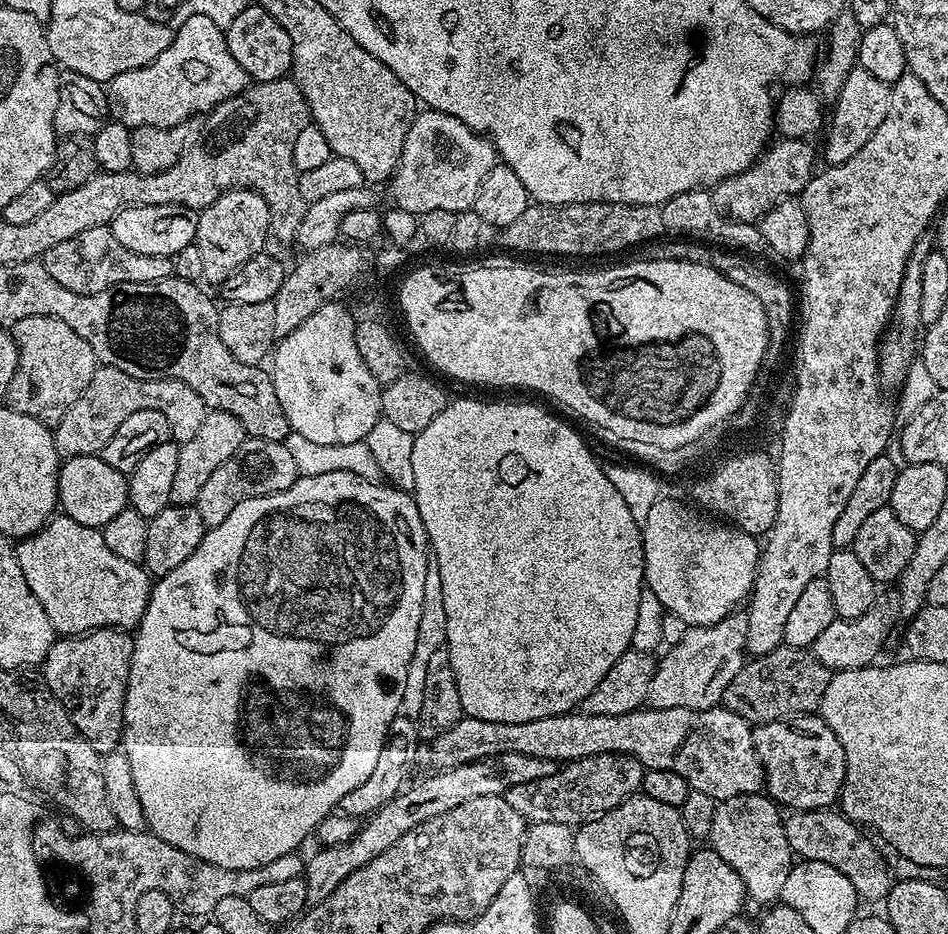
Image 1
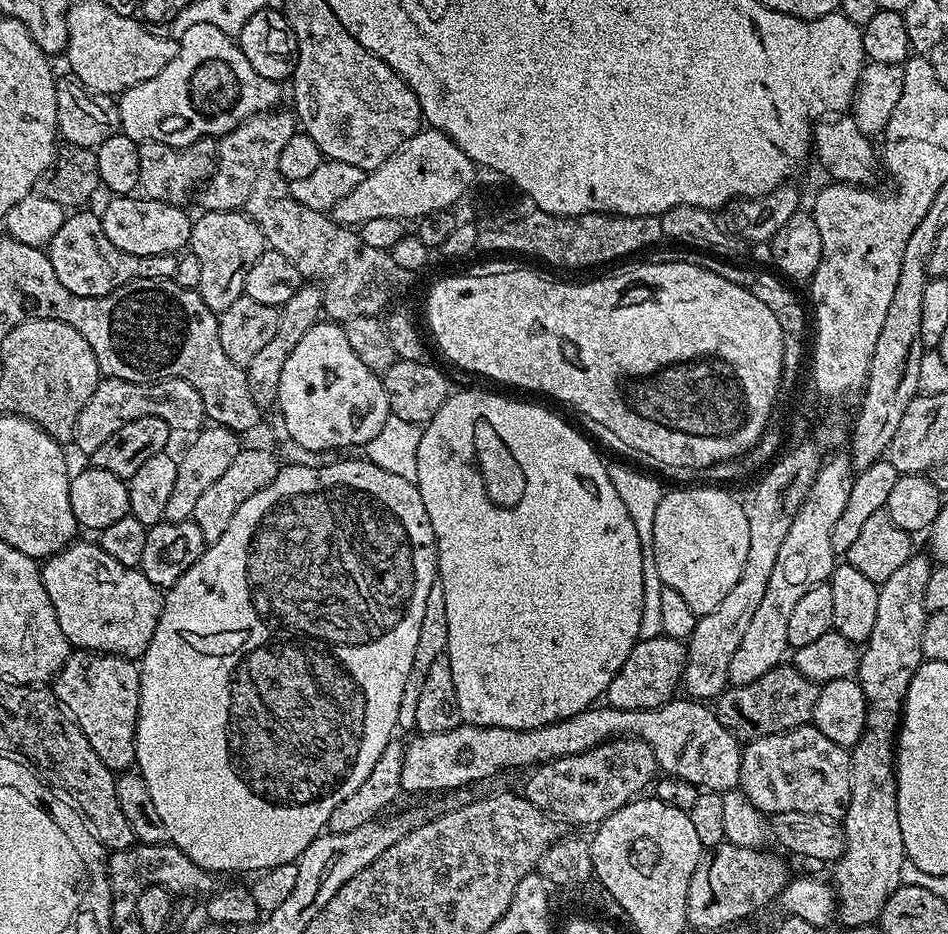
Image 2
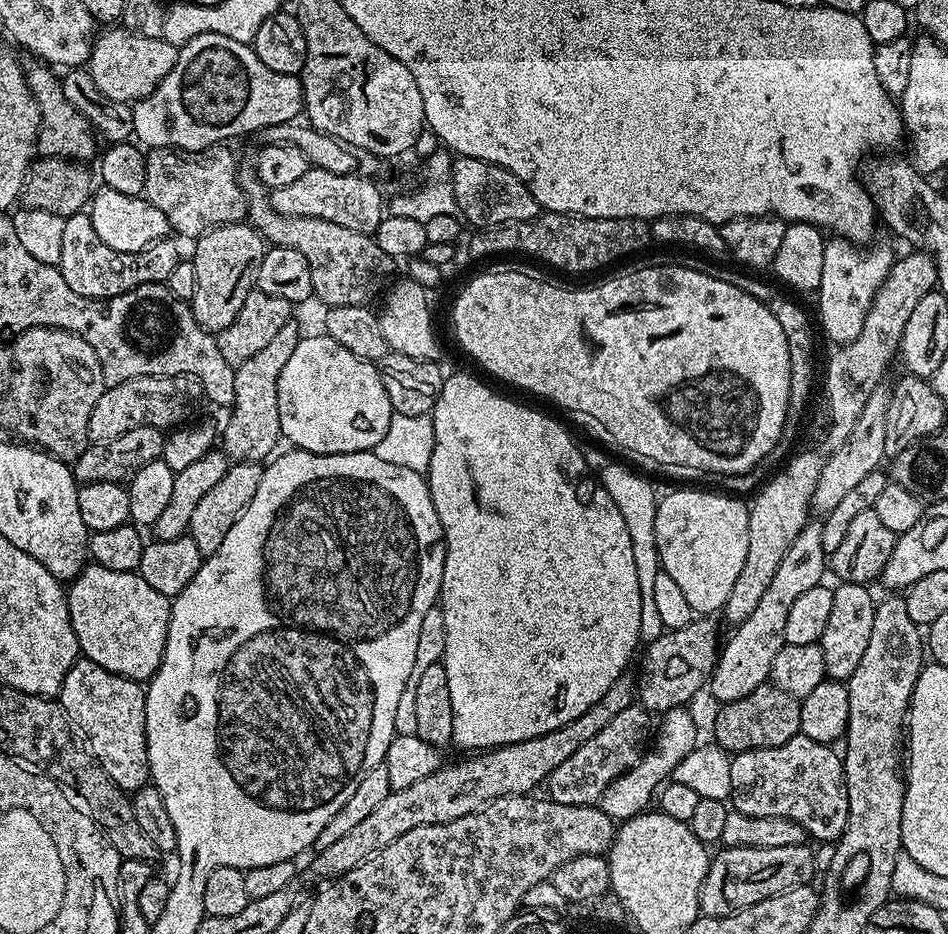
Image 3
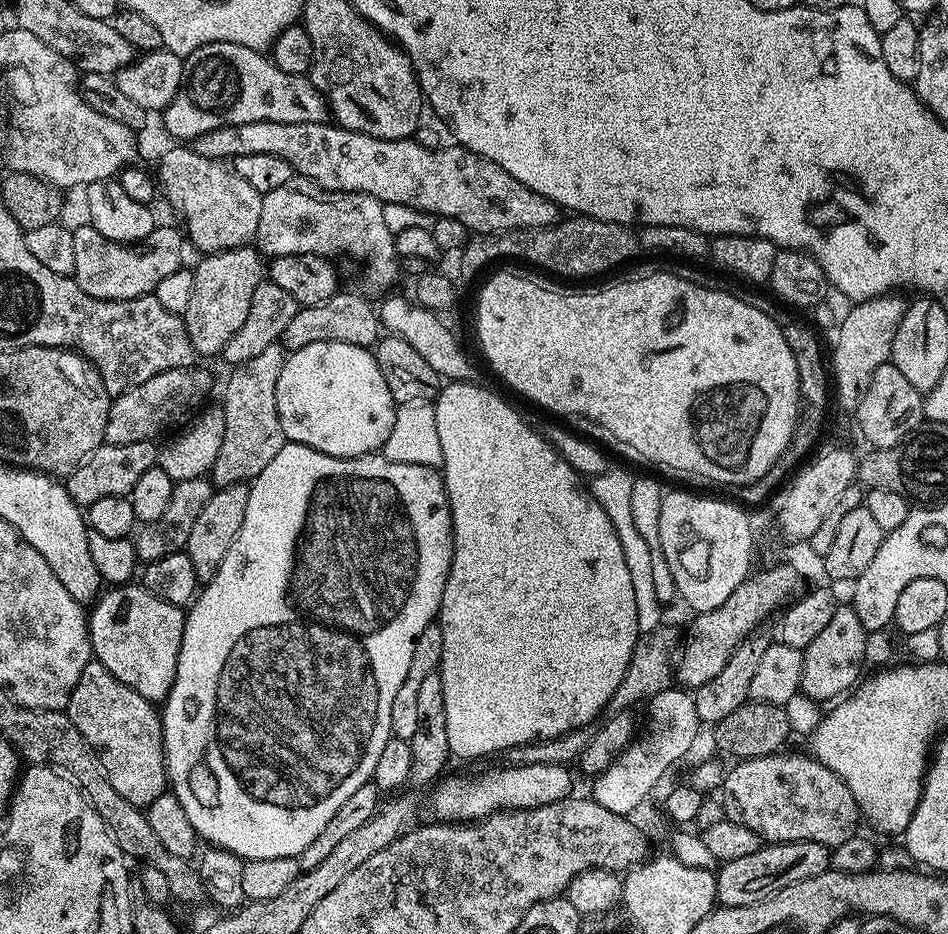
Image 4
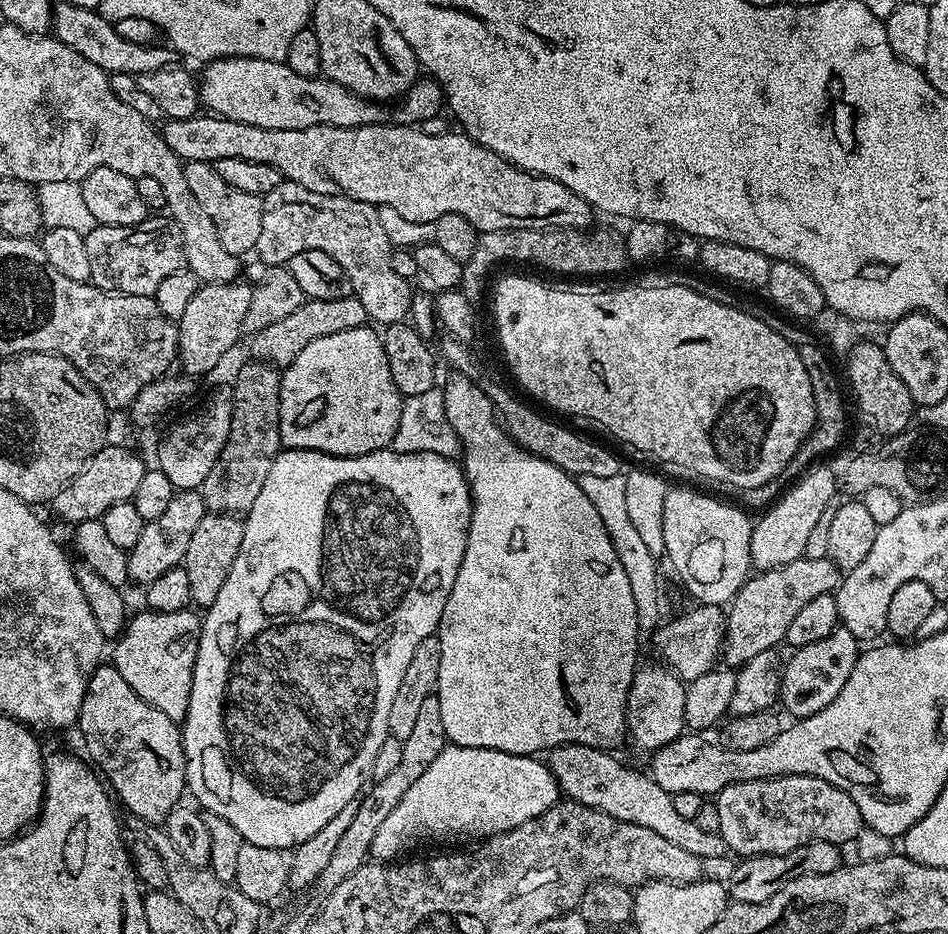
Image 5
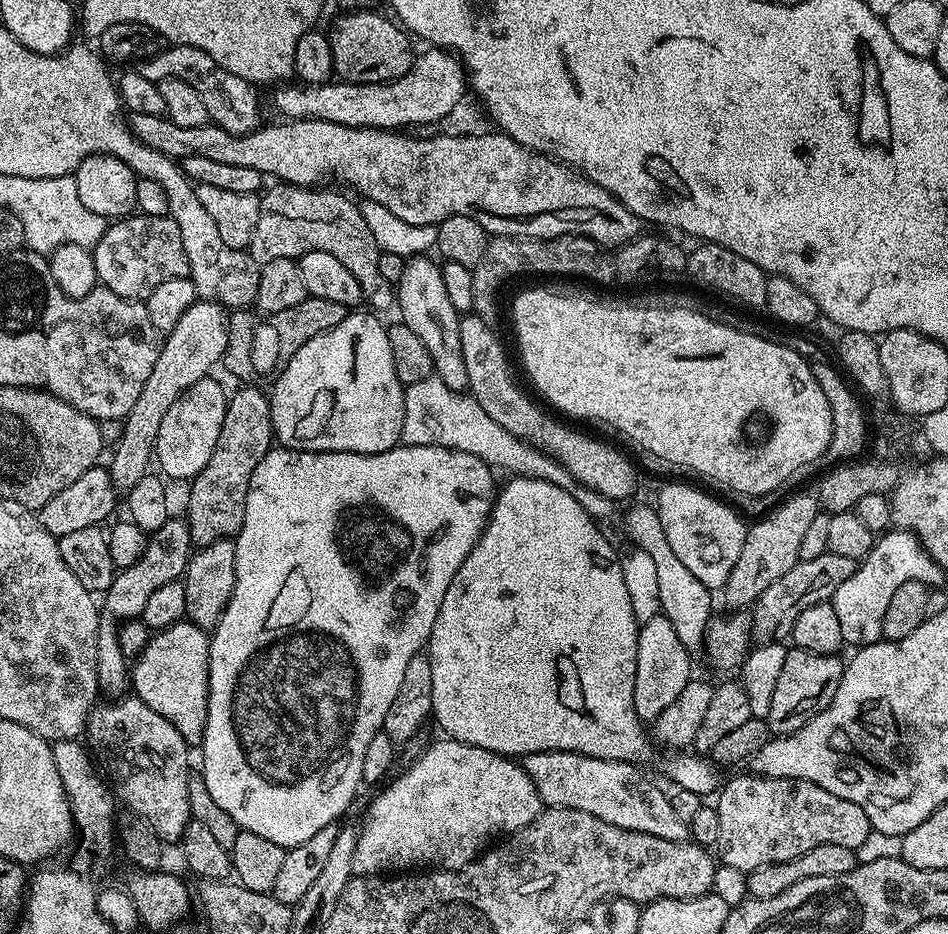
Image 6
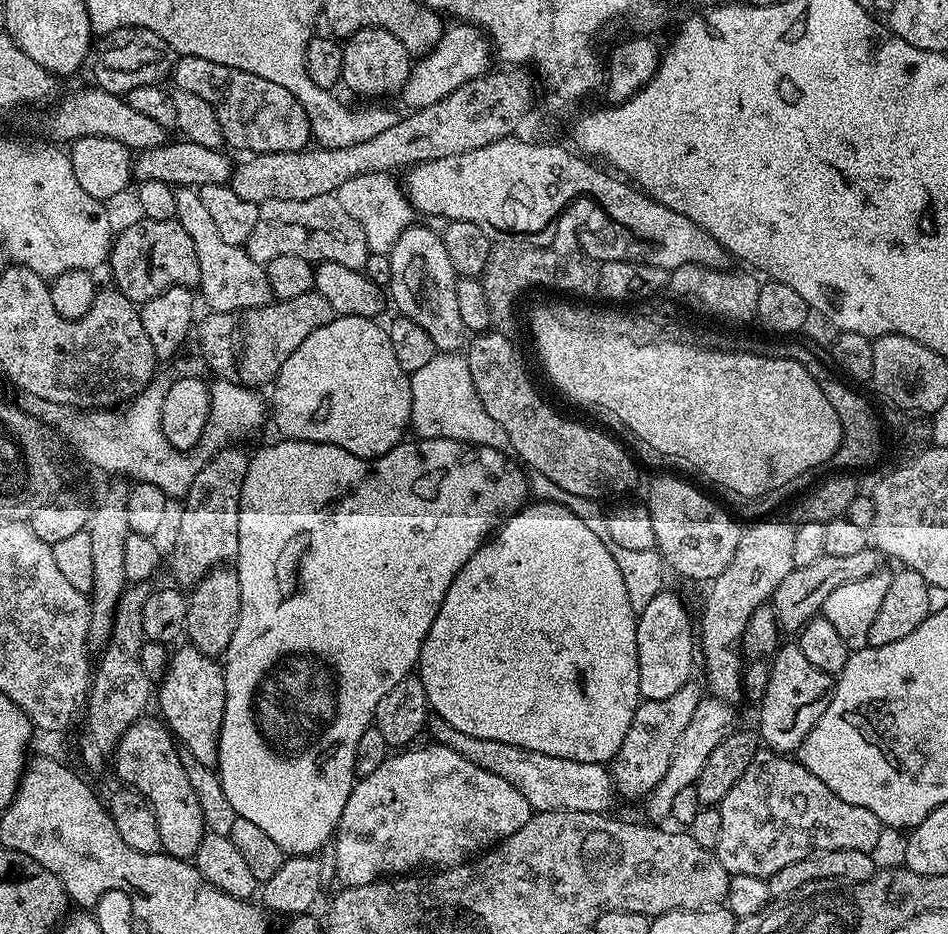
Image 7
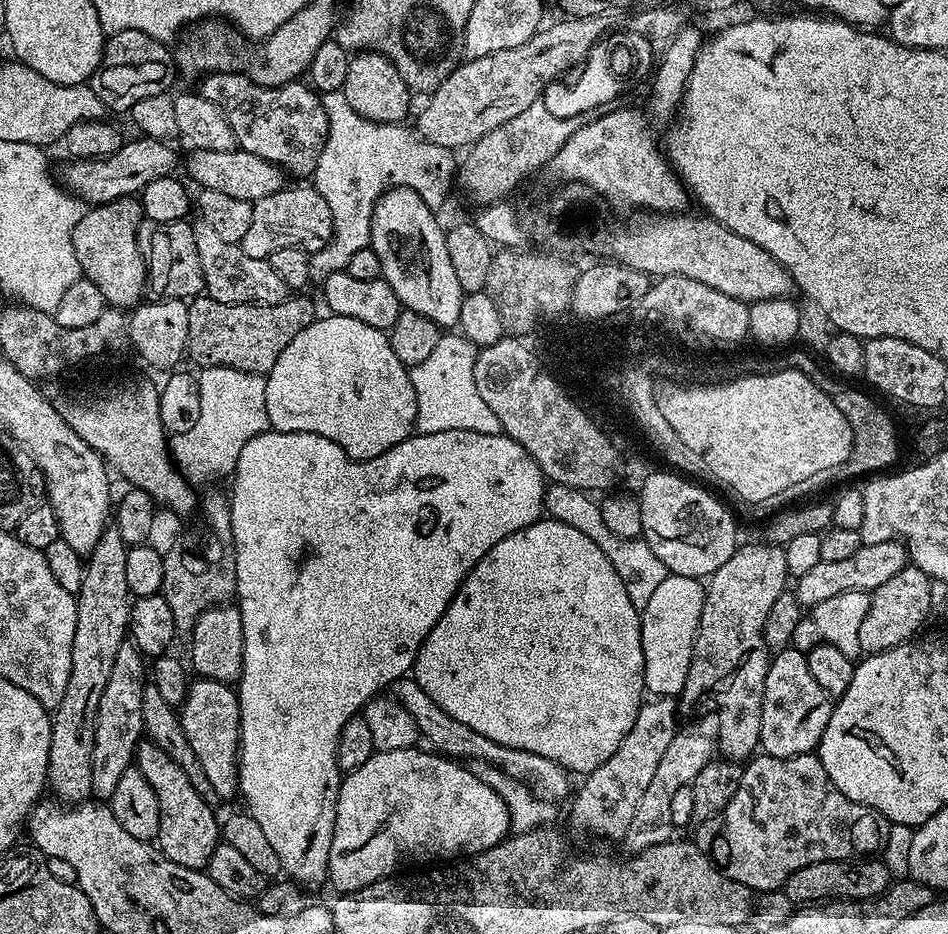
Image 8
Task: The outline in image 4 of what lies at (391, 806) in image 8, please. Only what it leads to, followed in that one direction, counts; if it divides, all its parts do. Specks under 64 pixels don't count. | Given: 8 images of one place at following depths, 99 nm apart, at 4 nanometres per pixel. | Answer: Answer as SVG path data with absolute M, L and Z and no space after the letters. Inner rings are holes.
M514 764L492 768L489 772L480 772L471 780L468 776L452 777L445 775L440 783L435 785L436 793L432 796L432 808L436 811L435 819L440 822L475 822L484 819L492 812L503 812L510 808L537 808L550 802L564 800L573 791L572 776L569 769L562 764Z

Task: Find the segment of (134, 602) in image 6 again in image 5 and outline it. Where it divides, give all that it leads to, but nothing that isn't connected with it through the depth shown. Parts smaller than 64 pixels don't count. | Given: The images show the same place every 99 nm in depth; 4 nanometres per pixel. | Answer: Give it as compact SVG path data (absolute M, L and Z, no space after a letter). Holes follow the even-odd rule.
M177 491L170 506L166 506L165 512L159 518L147 521L138 542L134 542L134 546L127 549L129 581L137 580L140 586L147 586L150 582L154 582L154 578L166 574L166 570L181 567L186 546L190 546L190 538L194 530L198 530L198 522L202 522L205 514L204 500L199 491Z

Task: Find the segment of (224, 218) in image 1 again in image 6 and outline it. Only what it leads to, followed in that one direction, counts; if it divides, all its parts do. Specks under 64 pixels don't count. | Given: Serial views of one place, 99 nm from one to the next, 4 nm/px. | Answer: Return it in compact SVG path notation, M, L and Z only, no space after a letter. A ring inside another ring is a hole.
M197 298L190 310L182 314L178 326L174 326L174 330L170 330L163 337L158 362L154 362L154 371L150 378L146 378L146 386L142 386L142 394L138 394L134 410L130 410L130 414L124 417L124 429L120 432L116 453L113 454L112 461L107 461L106 464L117 493L127 494L134 490L135 484L143 476L149 475L148 463L153 463L158 426L162 426L162 417L166 410L170 410L170 406L174 406L176 399L186 390L190 390L194 382L209 375L213 371L212 367L223 361L224 351L228 348L228 317L229 313L223 304Z

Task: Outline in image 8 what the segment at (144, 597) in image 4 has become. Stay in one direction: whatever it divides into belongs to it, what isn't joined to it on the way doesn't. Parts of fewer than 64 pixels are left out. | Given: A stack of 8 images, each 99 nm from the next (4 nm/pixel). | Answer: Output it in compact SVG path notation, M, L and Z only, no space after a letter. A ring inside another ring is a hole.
M196 678L188 685L184 703L178 709L180 725L190 750L202 766L202 774L214 786L217 797L228 800L238 792L238 745L240 742L240 698L232 684Z

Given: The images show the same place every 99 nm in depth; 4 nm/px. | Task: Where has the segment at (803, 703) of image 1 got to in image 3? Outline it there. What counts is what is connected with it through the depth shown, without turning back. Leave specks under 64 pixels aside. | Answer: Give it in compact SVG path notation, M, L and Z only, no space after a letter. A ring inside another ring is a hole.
M771 682L758 686L758 690L750 690L746 698L720 704L717 709L716 721L712 724L714 740L729 754L782 746L782 742L790 742L790 738L800 735L800 700L786 694L786 690L778 690Z

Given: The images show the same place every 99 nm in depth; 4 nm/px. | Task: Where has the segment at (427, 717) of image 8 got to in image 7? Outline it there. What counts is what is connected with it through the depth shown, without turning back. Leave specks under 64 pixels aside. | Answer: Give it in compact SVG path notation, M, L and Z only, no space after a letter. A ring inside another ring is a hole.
M429 715L426 725L426 732L435 743L446 746L450 750L454 750L454 754L462 754L462 758L466 758L466 762L474 762L474 766L482 766L482 770L490 770L490 774L498 774L498 778L506 778L506 782L510 782L510 786L514 786L514 790L518 790L518 794L522 794L522 798L526 798L526 802L530 802L530 806L536 812L603 812L607 813L608 808L614 801L614 789L612 786L611 771L603 764L591 764L590 762L574 762L570 758L554 758L550 754L538 754L538 750L526 750L522 746L510 746L510 742L493 742L490 738L473 738L470 734L462 734L462 730L454 730L454 726L450 726L450 722L446 722L441 716Z

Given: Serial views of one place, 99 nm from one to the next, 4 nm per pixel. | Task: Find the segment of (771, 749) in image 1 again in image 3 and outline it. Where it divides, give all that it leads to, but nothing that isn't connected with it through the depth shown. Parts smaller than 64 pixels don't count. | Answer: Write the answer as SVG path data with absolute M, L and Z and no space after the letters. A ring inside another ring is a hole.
M795 736L782 746L737 752L730 760L730 804L735 811L754 818L790 818L802 826L809 837L835 842L846 830L850 802L846 794L844 762L831 744L818 742L815 736Z

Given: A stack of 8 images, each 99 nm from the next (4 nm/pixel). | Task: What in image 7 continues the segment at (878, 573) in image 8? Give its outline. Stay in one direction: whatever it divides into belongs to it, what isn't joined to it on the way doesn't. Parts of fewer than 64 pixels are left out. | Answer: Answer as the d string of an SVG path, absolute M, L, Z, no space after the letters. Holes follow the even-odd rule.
M870 546L866 550L857 550L846 558L843 555L839 558L824 555L810 566L798 566L792 569L780 583L778 590L774 590L770 601L781 629L785 633L799 633L801 627L823 609L826 598L830 598L833 590L846 586L846 582L862 582L862 578L870 578L870 574L881 571L880 560L882 561L881 553Z

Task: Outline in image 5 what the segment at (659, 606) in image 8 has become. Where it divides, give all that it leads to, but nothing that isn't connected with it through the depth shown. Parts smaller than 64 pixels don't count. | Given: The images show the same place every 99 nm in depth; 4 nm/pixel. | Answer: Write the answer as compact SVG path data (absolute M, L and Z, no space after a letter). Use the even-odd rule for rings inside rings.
M663 663L637 667L628 695L628 732L630 740L645 754L664 748L678 737L685 735L686 684L671 668Z

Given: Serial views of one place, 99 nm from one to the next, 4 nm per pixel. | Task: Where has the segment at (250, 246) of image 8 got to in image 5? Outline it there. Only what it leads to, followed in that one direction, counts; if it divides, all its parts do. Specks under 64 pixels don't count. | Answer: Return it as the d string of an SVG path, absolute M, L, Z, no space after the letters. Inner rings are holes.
M292 180L274 186L262 199L262 230L258 233L255 250L261 265L284 266L294 254L302 254L302 250L322 250L346 270L354 285L354 294L362 306L366 306L366 314L373 325L403 324L409 319L413 285L390 266L394 247L382 230L373 205L348 196L314 194L314 190L306 190L306 186L298 186Z

